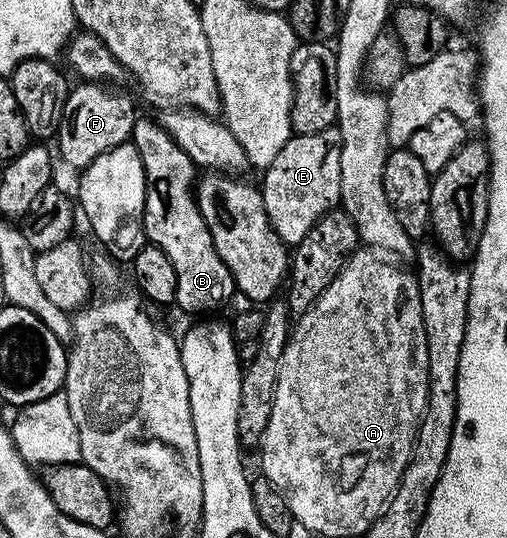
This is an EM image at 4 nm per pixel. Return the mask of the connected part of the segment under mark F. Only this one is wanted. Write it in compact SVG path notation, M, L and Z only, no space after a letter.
M80 82L69 91L64 107L64 122L54 137L54 144L60 147L60 156L75 170L83 170L98 158L119 144L129 143L132 128L136 125L138 113L128 96L115 92L115 87L100 82Z

